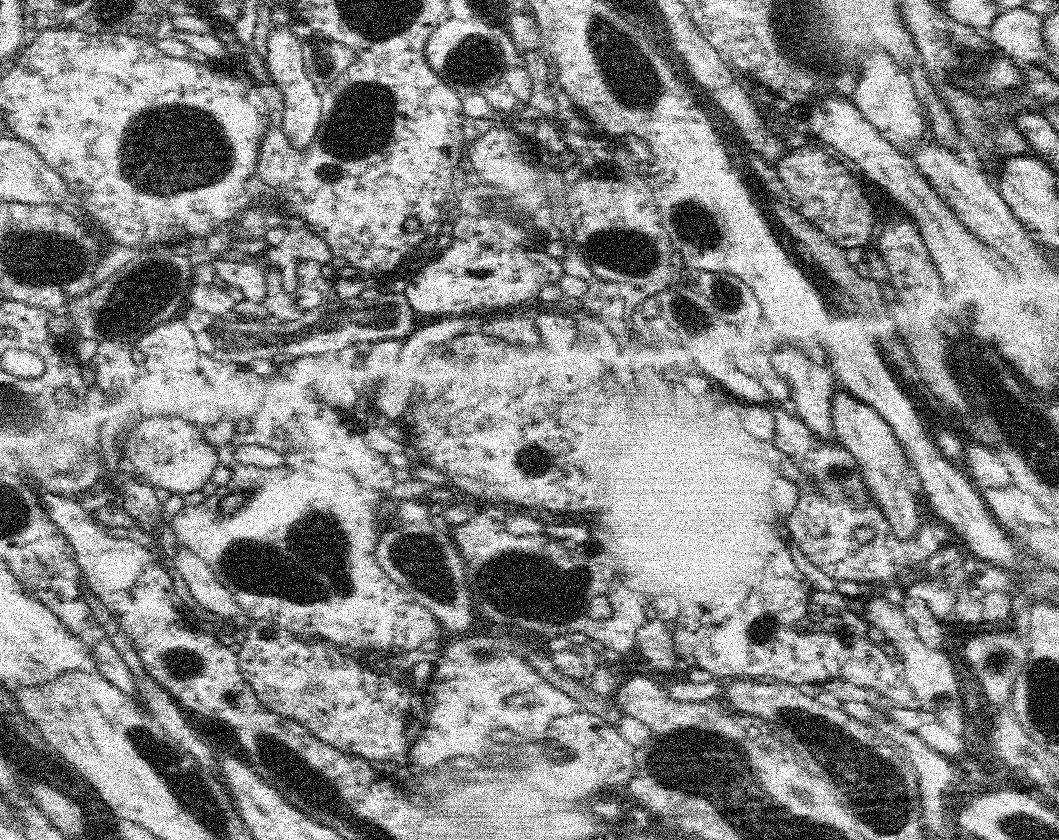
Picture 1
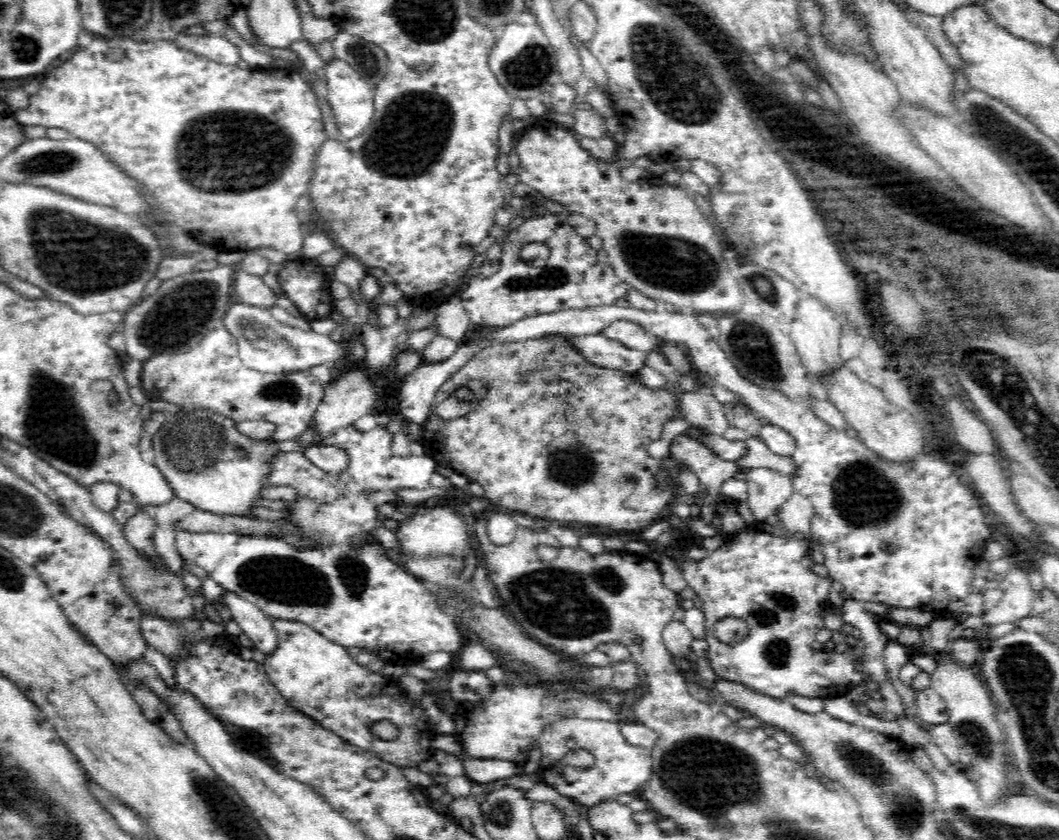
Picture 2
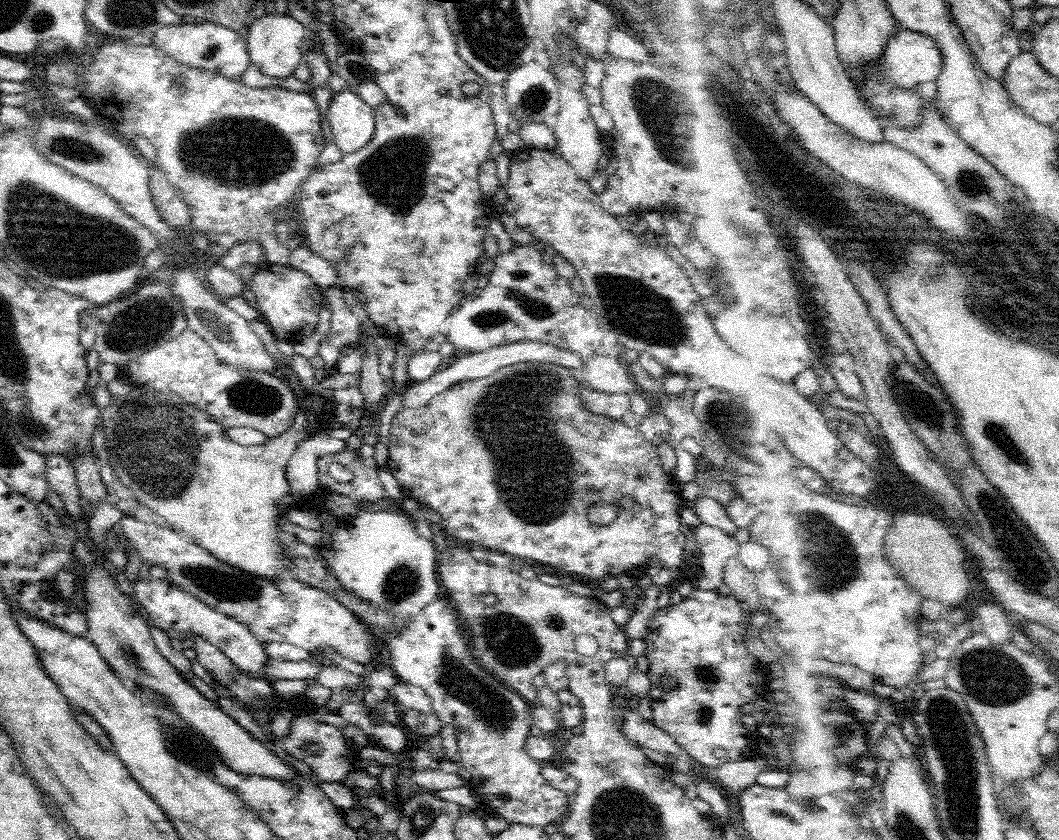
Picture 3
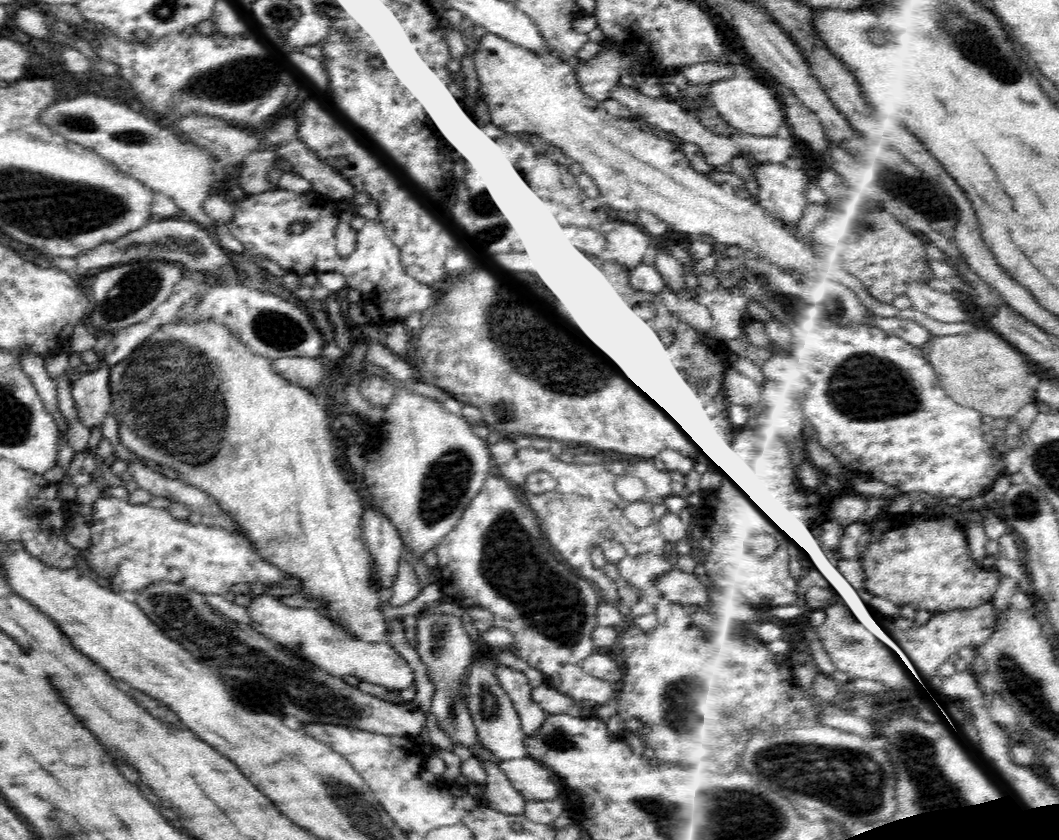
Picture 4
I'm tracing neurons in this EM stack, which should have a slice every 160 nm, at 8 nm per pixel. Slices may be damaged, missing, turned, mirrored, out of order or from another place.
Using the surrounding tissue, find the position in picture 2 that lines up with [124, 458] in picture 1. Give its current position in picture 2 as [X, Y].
[152, 461]

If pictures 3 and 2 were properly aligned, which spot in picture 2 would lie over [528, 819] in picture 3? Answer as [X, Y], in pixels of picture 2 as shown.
[603, 785]

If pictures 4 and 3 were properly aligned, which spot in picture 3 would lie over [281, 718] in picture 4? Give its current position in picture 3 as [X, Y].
[210, 783]

